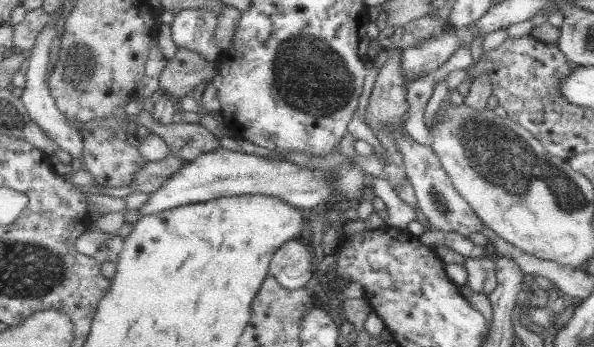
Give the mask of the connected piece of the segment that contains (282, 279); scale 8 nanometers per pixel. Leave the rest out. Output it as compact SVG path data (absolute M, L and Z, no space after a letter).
M291 240L274 253L270 274L287 289L305 288L313 275L318 274L313 262L314 253L307 240Z

